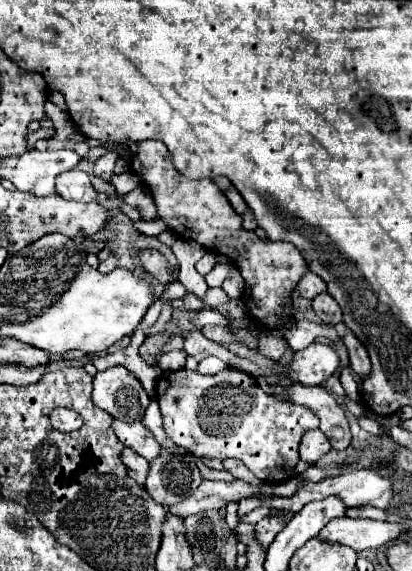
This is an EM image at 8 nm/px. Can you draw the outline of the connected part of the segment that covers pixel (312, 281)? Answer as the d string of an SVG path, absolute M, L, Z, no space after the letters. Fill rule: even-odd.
M307 271L307 273L301 277L299 285L297 285L297 293L299 293L301 297L305 297L305 299L313 299L315 295L319 295L319 293L323 293L323 291L325 291L325 283L323 283L315 273L311 273L311 271Z

